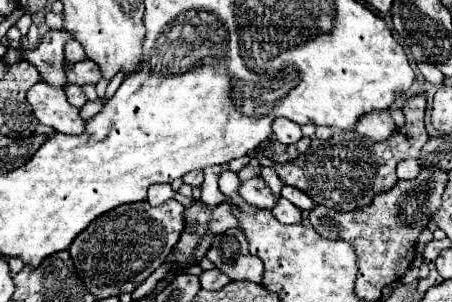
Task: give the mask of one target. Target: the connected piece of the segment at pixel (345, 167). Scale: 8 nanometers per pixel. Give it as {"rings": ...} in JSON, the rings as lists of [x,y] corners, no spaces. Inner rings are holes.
{"rings":[[[423,94],[413,96],[405,102],[403,114],[405,114],[405,126],[393,132],[385,142],[373,142],[365,136],[359,136],[355,130],[341,132],[337,140],[313,140],[309,150],[301,154],[297,160],[281,164],[271,162],[277,170],[283,184],[295,186],[301,192],[305,192],[315,204],[323,204],[333,210],[351,212],[363,206],[369,206],[373,198],[381,192],[391,190],[397,184],[395,168],[401,160],[417,158],[421,152],[421,146],[429,140],[425,132],[425,102],[427,98]]]}

